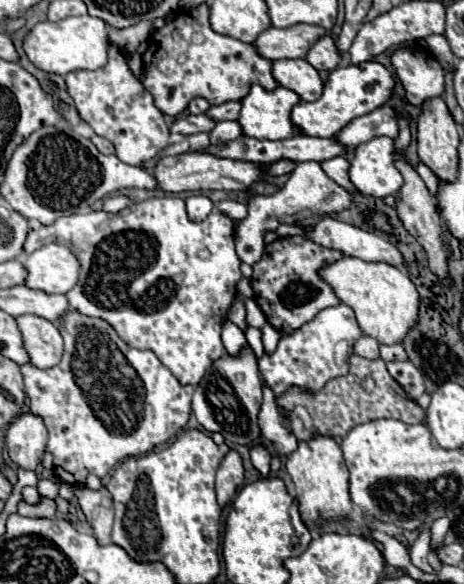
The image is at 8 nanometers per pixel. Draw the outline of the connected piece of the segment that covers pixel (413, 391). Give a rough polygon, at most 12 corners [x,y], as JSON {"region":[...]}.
{"region":[[410,361],[386,363],[388,373],[412,399],[426,391],[422,373]]}

